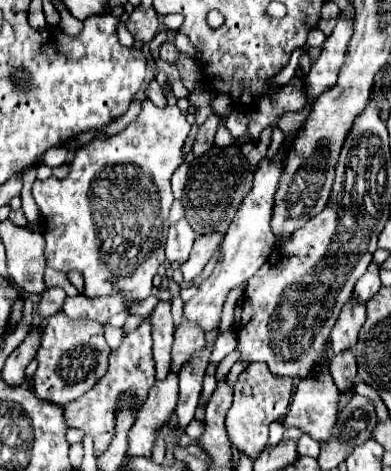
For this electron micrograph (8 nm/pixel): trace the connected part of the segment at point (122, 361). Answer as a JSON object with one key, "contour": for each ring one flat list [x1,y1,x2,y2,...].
{"contour":[[144,319,140,323,138,329,130,331,124,335,122,343,118,349,112,349,110,357,108,357,108,371,104,377,100,377,96,381,96,385,84,393,82,397,78,397,76,401,72,401,68,407,68,425,74,429,82,429,88,435,92,435,94,439,94,455,102,455,112,437,114,437,114,427,116,427,116,411,118,411,118,395,120,393,132,393,134,395,134,411,138,411,142,407,142,403,146,401,148,391,154,385,154,375,152,375,152,347,150,347,150,323,148,319]]}

